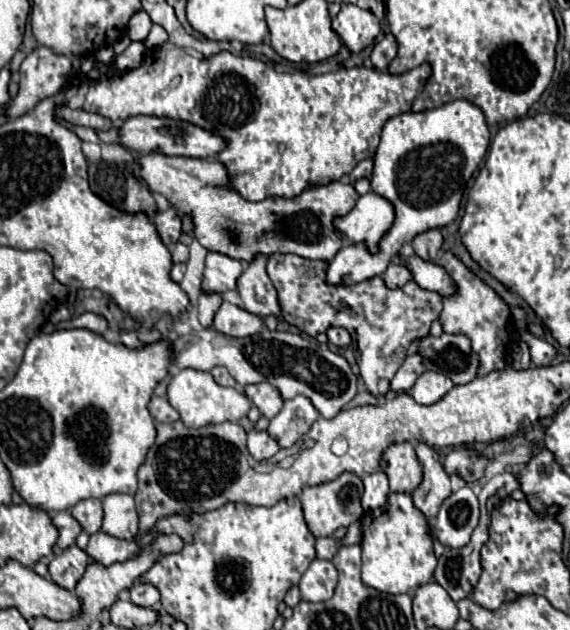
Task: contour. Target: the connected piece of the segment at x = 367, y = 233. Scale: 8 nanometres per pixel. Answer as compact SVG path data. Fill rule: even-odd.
M369 191L357 199L355 207L347 215L335 217L333 225L351 245L363 243L367 251L377 253L381 239L389 233L389 227L393 227L393 219L393 203L389 203L383 195Z

